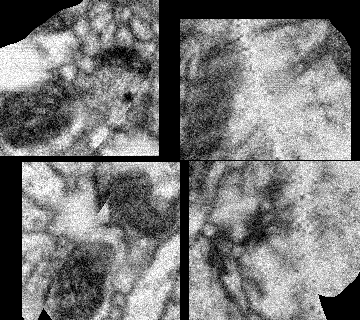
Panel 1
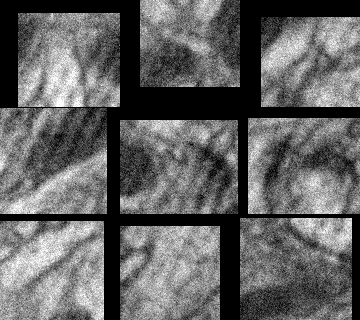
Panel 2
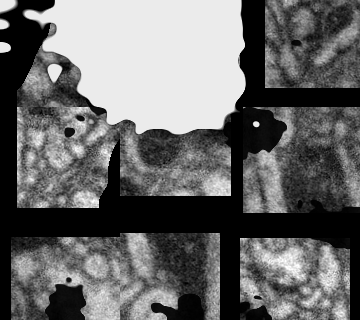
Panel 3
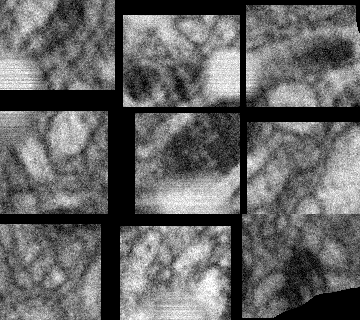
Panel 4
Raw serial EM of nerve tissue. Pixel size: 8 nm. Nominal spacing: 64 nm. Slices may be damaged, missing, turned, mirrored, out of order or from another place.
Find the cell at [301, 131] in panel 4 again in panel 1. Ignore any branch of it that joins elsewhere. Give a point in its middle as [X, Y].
[281, 48]

